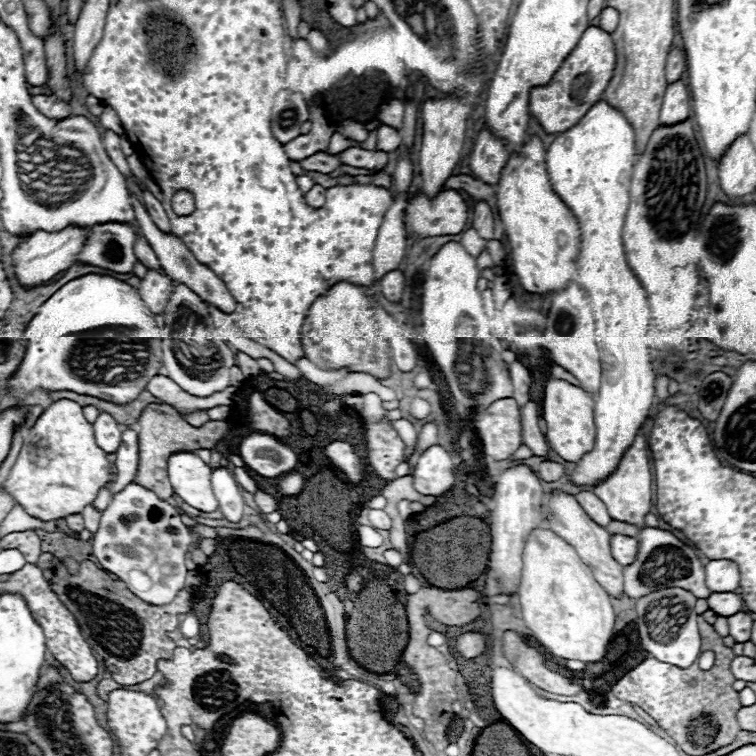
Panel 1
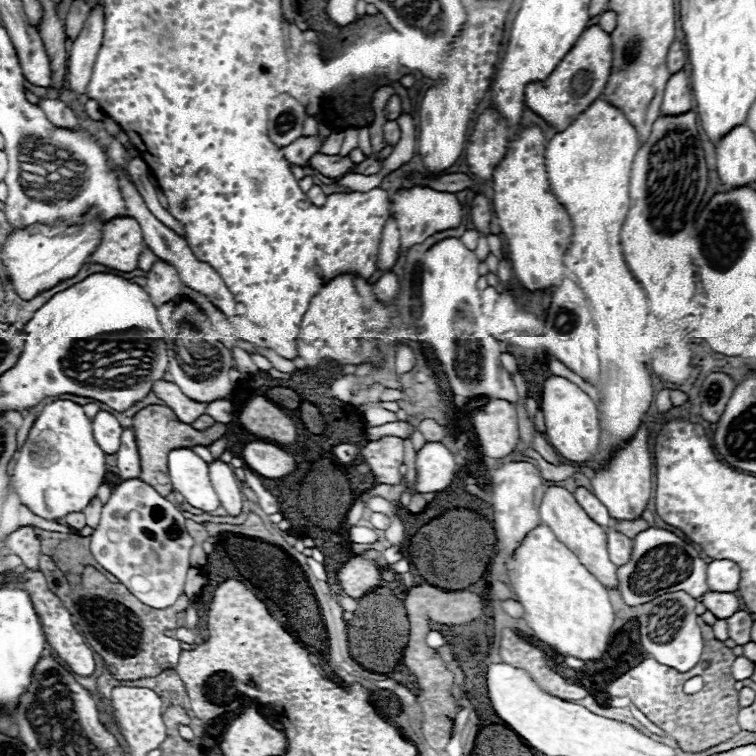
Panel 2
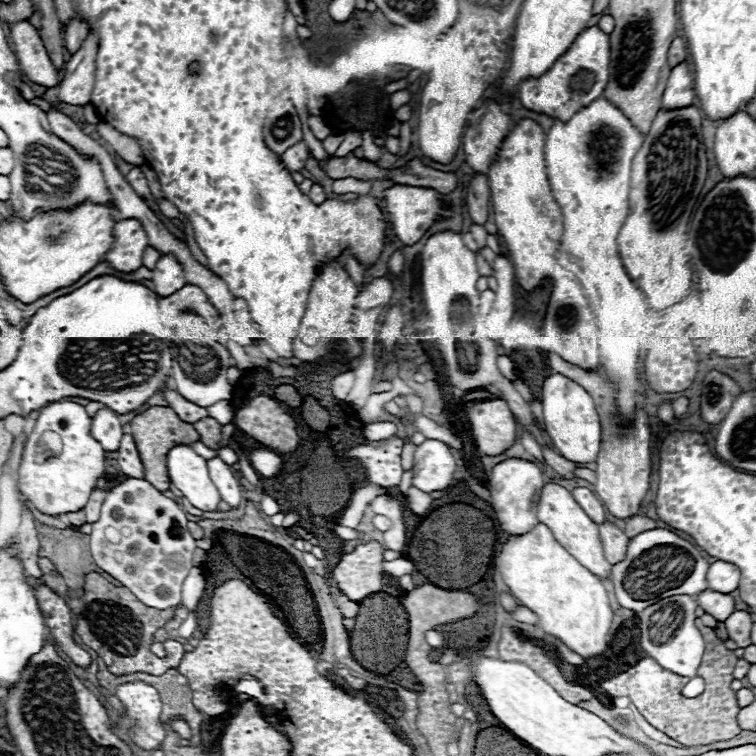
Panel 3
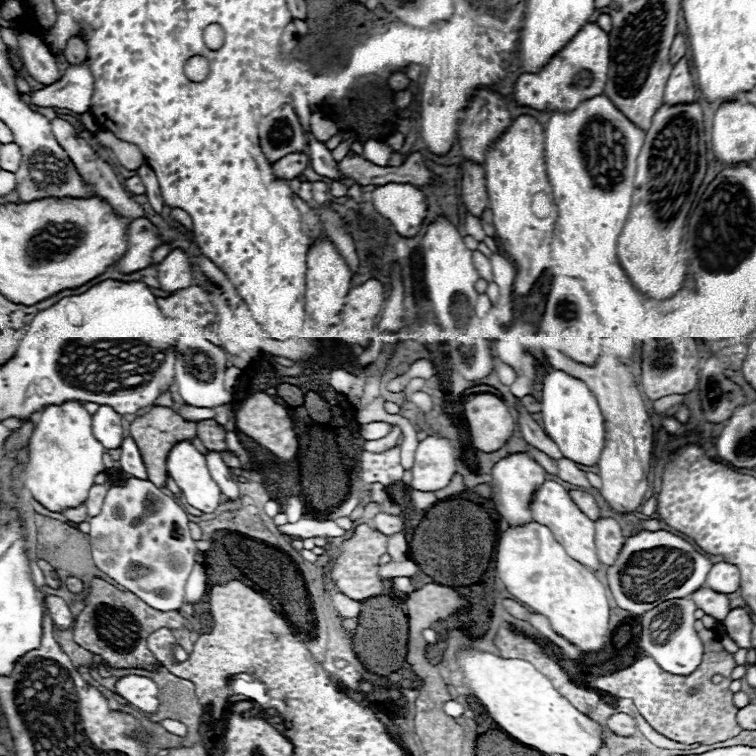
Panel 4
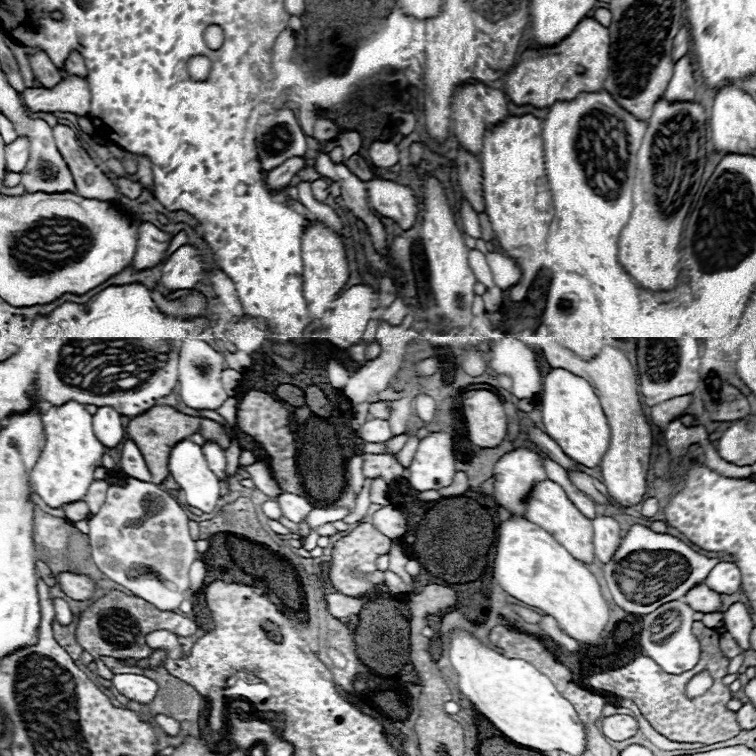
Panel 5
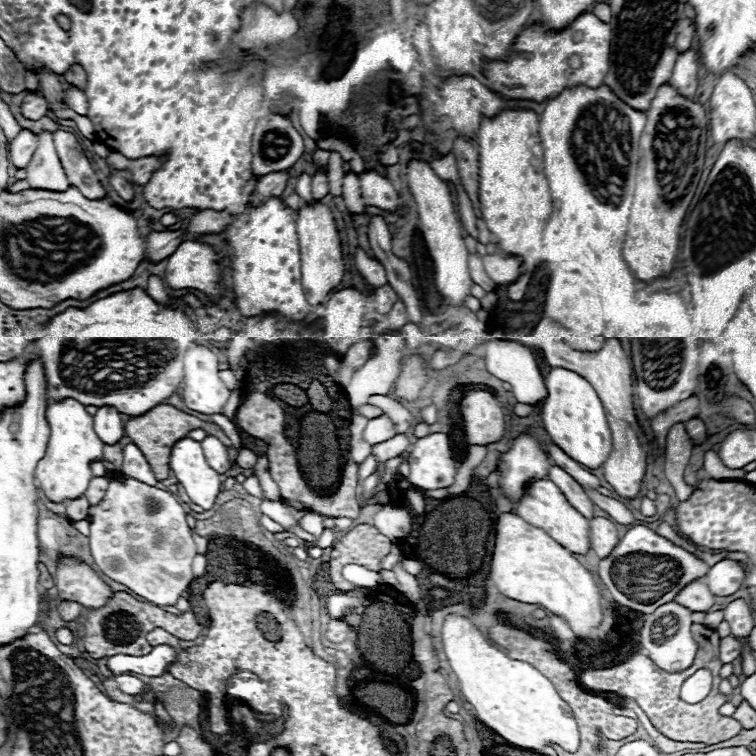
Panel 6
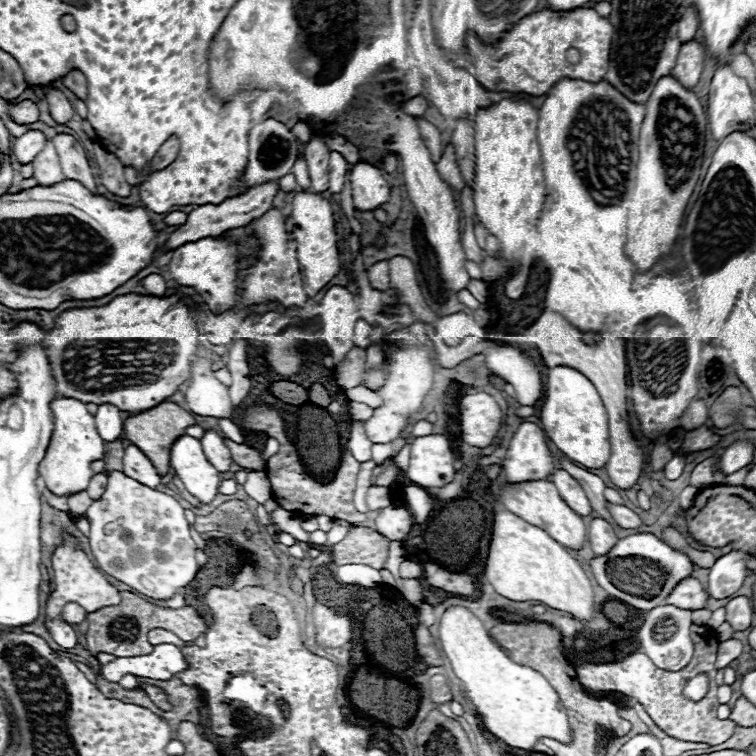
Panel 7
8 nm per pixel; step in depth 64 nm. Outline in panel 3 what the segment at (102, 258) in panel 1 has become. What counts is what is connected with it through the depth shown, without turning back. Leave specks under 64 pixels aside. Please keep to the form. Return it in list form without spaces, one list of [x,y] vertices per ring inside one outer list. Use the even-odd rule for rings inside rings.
[[[134,218],[120,220],[114,224],[114,244],[106,252],[104,260],[120,272],[134,272],[142,266],[142,254],[148,246],[146,232],[142,230],[142,224]]]

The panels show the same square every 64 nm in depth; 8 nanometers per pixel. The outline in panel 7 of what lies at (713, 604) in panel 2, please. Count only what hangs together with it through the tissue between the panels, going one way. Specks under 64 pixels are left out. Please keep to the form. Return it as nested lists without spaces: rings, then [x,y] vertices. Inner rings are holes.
[[[686,578],[686,582],[680,582],[672,590],[670,598],[666,598],[664,604],[674,604],[684,610],[702,610],[708,606],[708,600],[710,600],[710,594],[702,586],[702,582],[696,578]]]

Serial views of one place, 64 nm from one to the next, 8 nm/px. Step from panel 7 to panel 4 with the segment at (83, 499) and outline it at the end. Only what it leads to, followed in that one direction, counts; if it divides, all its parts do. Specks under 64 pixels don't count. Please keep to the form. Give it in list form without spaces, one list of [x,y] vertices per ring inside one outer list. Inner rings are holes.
[[[84,504],[78,506],[78,508],[70,508],[70,510],[66,510],[64,516],[66,516],[68,522],[72,522],[72,524],[80,524],[80,522],[88,520],[88,516],[86,516],[86,506],[84,506]]]

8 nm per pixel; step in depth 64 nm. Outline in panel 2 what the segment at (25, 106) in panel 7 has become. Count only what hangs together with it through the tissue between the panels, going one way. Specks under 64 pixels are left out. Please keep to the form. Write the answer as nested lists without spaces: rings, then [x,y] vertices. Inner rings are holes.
[[[94,4],[88,12],[84,28],[80,30],[80,36],[74,40],[70,48],[68,58],[68,86],[76,94],[86,92],[86,84],[90,80],[92,66],[98,48],[102,44],[102,32],[104,32],[104,8],[100,4]]]

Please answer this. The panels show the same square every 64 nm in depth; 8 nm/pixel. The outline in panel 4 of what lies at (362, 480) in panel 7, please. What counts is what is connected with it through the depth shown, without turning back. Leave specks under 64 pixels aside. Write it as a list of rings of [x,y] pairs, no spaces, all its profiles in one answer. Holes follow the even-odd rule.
[[[394,446],[386,452],[360,452],[362,464],[362,480],[366,484],[380,482],[384,486],[396,484],[402,480],[404,468],[400,466],[400,446]]]

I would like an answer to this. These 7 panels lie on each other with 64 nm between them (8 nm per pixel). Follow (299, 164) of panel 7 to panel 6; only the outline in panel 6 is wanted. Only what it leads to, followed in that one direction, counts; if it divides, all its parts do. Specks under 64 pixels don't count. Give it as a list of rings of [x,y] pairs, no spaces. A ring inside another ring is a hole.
[[[302,174],[302,176],[298,176],[298,184],[296,184],[296,192],[298,192],[298,196],[308,204],[308,202],[314,202],[314,198],[312,198],[312,194],[310,194],[310,176],[306,176],[306,174]]]

